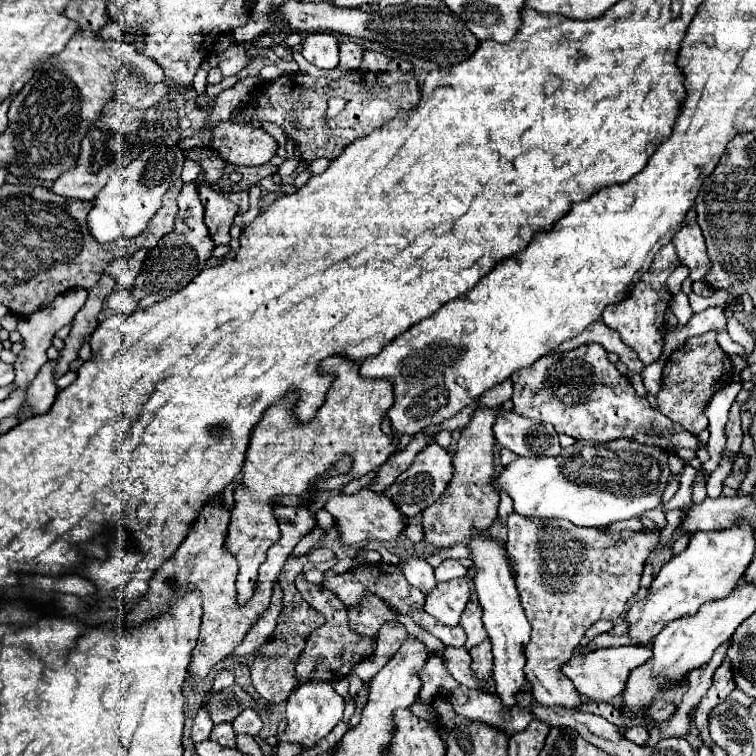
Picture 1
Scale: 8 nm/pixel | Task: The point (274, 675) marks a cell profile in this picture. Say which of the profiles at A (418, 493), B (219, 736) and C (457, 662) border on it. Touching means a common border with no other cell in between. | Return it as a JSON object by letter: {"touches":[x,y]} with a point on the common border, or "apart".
{"A":"apart","B":"apart","C":"apart"}

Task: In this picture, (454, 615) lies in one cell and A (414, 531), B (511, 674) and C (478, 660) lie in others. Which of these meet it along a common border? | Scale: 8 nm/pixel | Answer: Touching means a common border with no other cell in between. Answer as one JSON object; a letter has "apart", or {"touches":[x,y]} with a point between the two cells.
{"A":"apart","B":{"touches":[472,579]},"C":"apart"}

